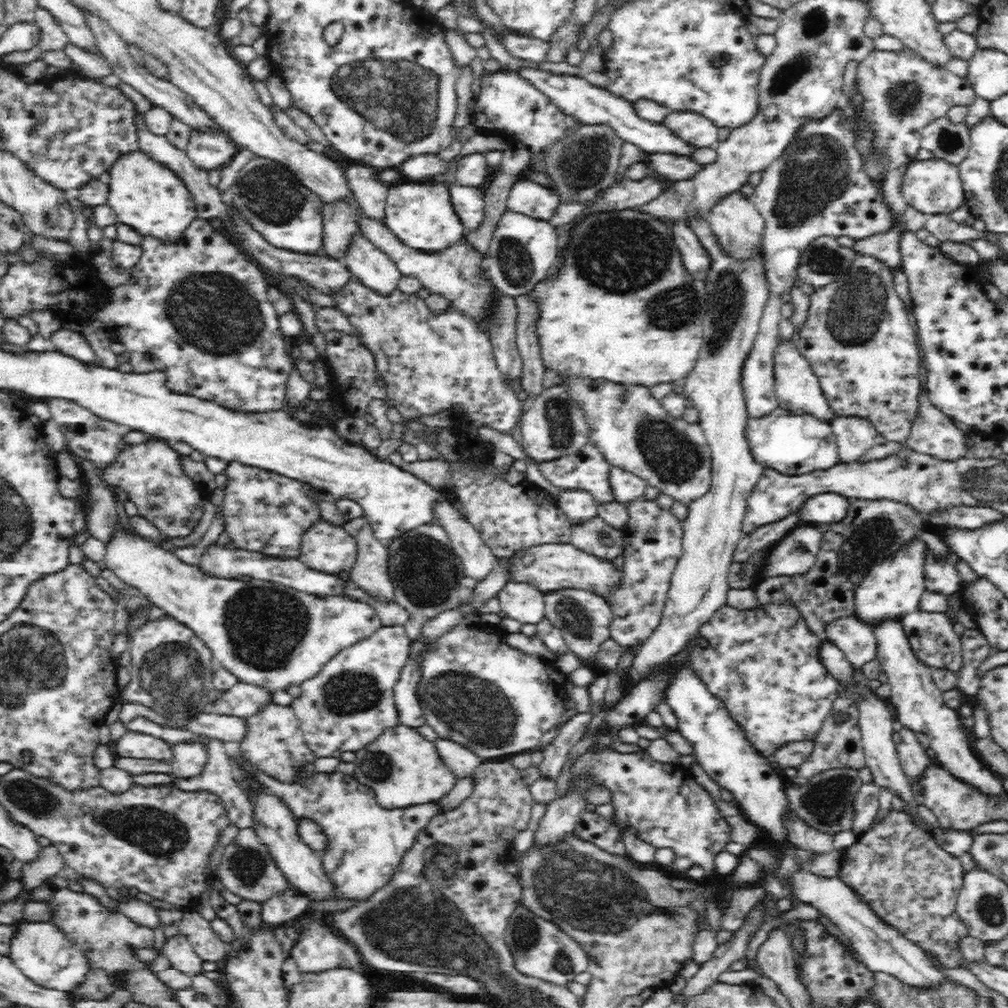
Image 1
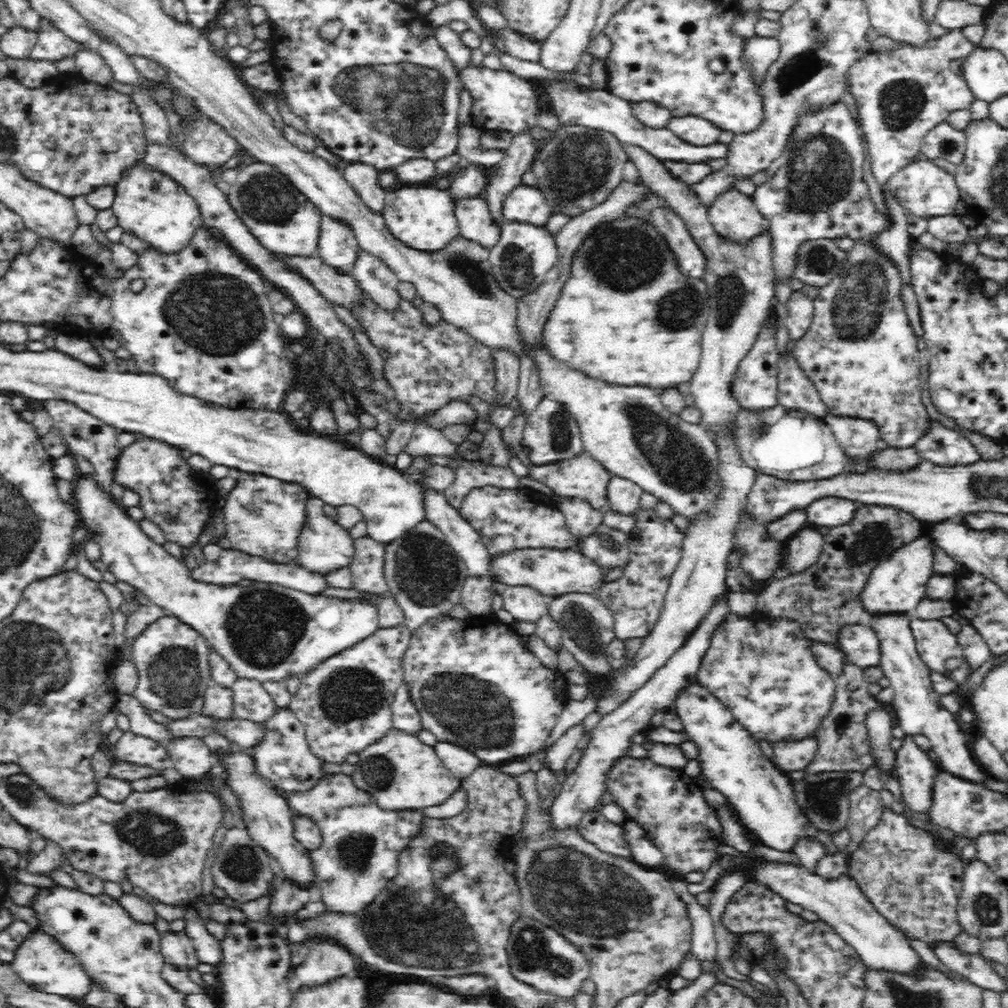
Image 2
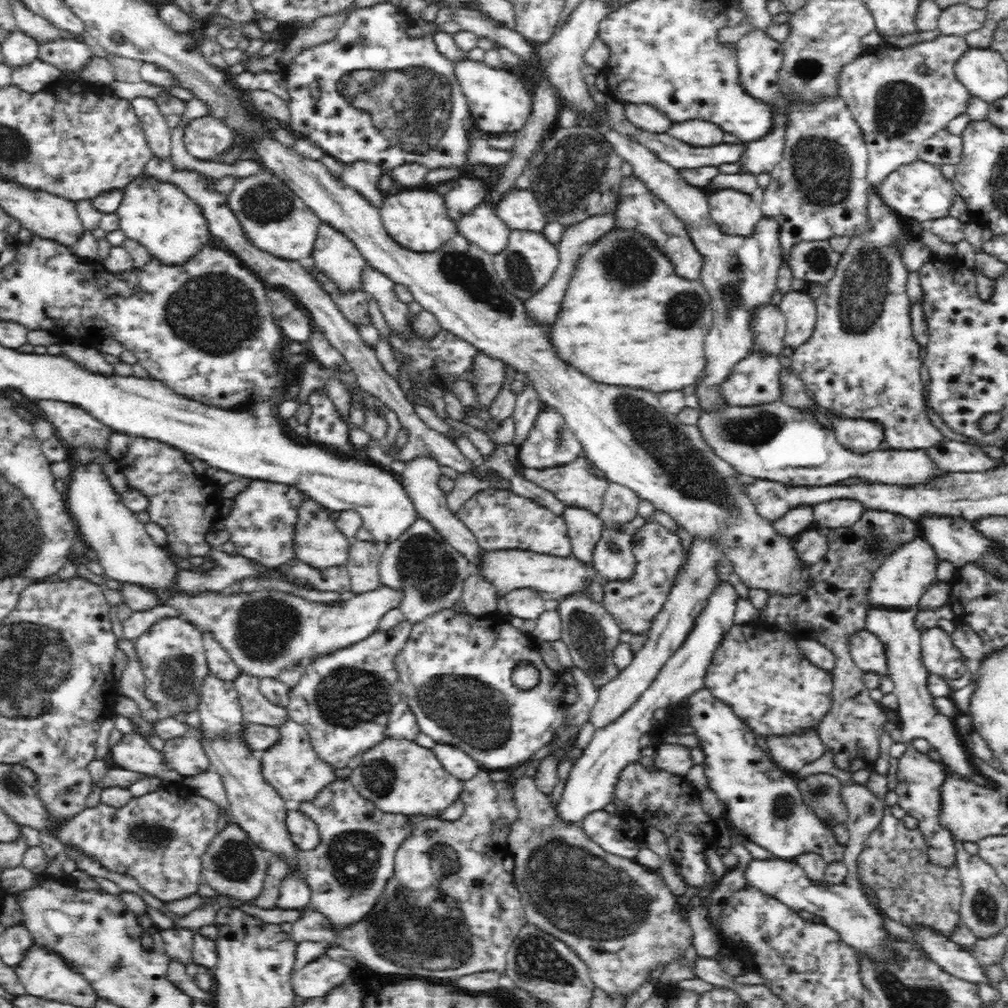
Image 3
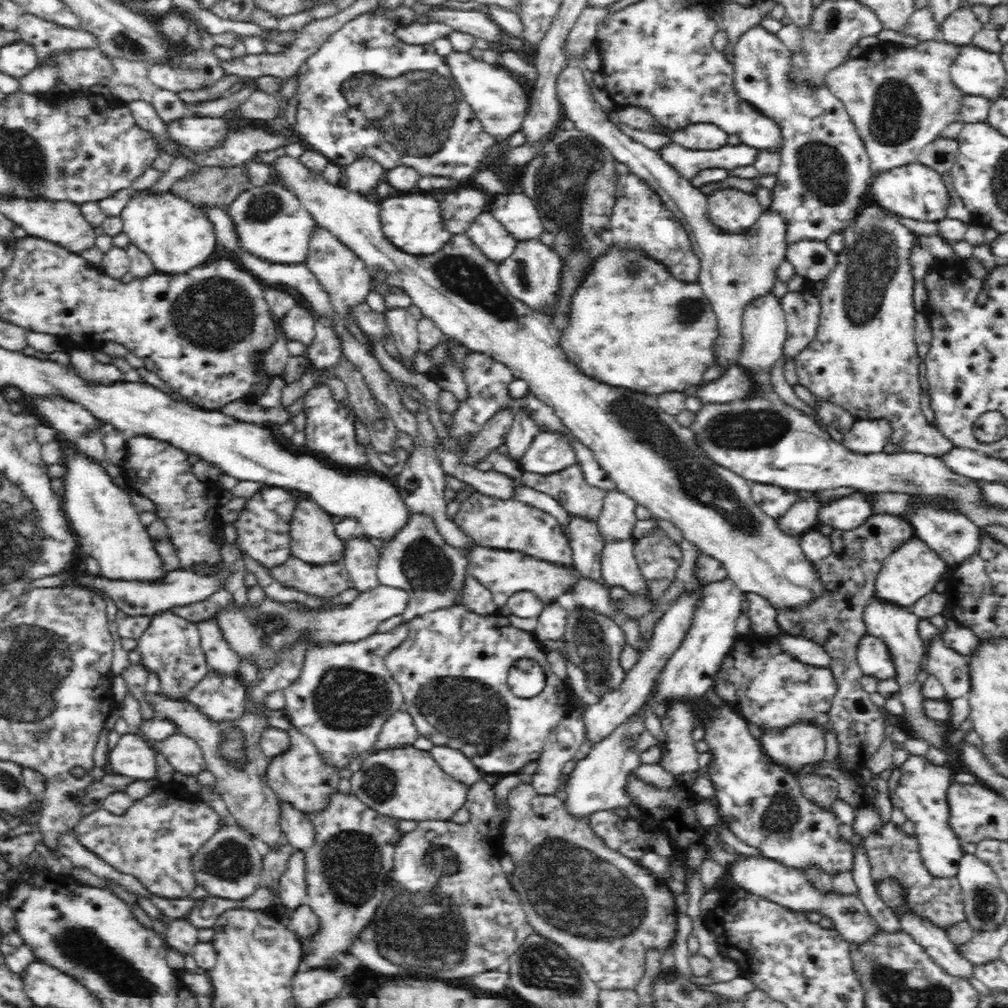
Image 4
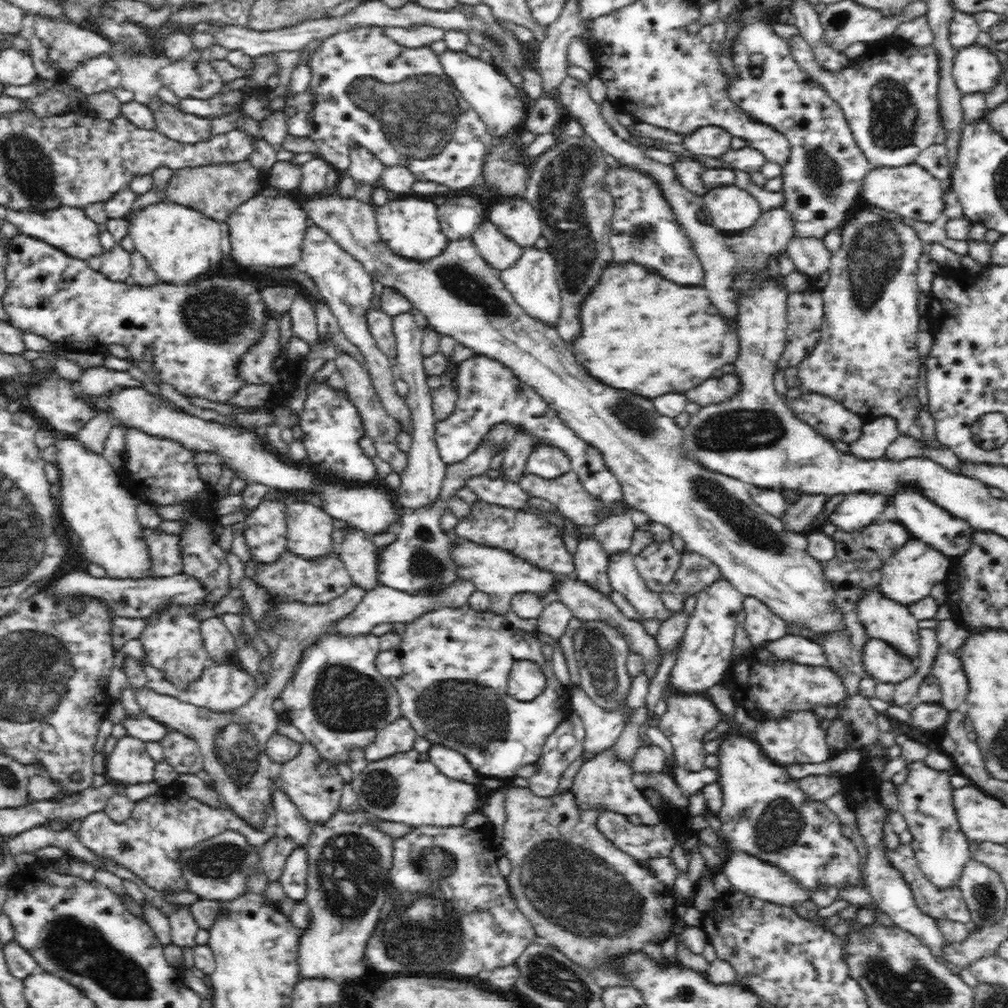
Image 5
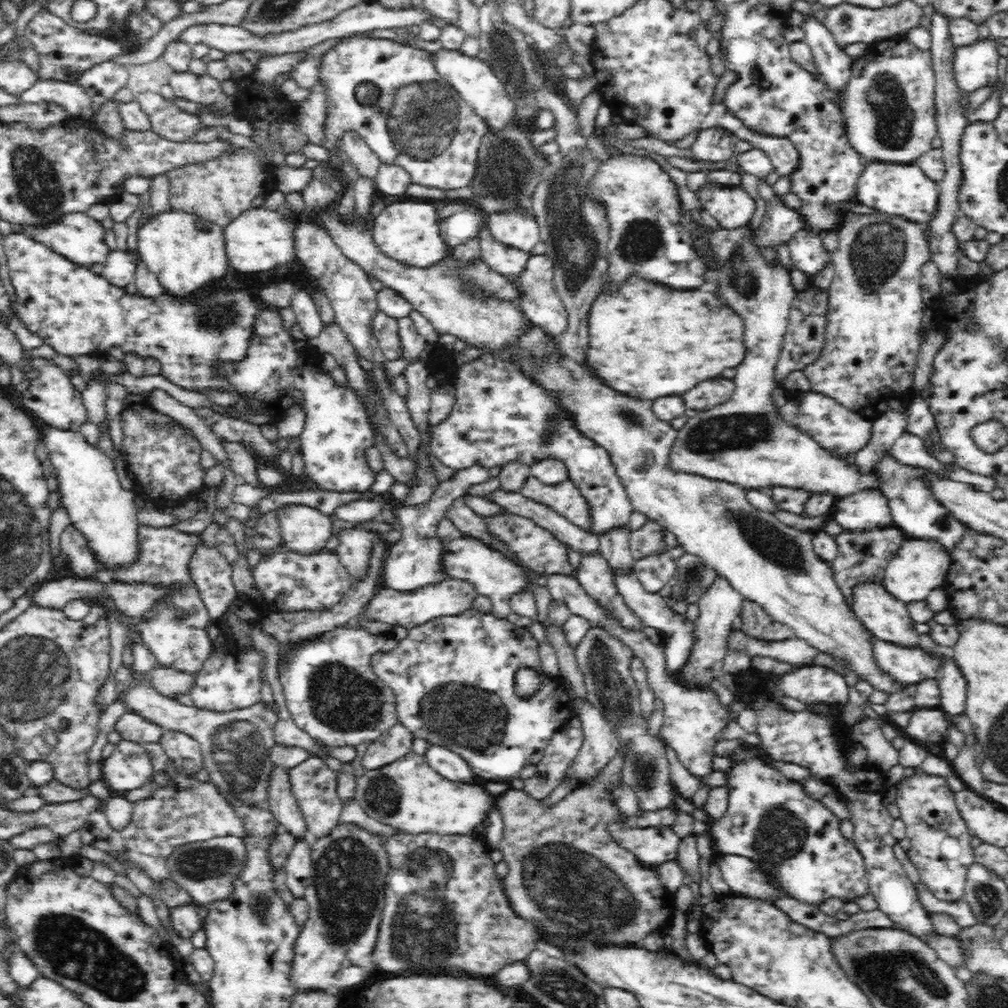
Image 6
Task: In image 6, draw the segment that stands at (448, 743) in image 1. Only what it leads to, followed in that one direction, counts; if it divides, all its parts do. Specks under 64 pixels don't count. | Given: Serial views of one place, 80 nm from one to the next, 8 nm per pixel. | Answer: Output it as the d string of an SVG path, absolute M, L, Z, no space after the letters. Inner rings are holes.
M430 745L425 752L426 761L442 777L453 782L474 784L474 774L466 760L456 752L438 745Z

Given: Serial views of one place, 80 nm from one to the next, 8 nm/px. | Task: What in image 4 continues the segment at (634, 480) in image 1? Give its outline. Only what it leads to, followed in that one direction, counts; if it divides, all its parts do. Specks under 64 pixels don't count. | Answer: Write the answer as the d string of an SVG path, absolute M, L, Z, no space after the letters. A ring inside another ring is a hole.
M616 487L606 491L603 507L596 520L598 529L606 539L623 539L632 536L636 519L636 501Z

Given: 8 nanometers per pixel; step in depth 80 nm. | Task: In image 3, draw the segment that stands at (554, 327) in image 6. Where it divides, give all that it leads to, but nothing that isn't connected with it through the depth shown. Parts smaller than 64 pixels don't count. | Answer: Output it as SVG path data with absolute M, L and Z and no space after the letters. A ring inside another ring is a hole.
M510 229L505 247L493 254L496 276L502 281L503 288L520 300L534 296L548 282L558 261L557 245L548 240L543 231Z

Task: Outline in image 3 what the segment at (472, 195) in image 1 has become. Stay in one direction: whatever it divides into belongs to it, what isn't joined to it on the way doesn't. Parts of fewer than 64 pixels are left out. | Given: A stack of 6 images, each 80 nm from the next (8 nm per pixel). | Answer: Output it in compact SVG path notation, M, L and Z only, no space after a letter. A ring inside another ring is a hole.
M479 202L457 218L457 232L482 250L496 254L506 244L510 229L487 202Z

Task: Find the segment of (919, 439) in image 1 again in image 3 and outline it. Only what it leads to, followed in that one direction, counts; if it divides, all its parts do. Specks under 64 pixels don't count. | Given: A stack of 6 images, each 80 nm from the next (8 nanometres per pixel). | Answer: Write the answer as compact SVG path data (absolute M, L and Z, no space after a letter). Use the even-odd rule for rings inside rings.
M943 438L938 442L938 444L930 445L923 450L926 451L928 458L930 458L930 460L935 464L935 467L939 468L940 471L981 471L997 467L998 464L1004 463L1001 459L994 460L990 458L984 451L982 451L978 444L966 444L966 442L958 442L958 440L952 440L952 438Z

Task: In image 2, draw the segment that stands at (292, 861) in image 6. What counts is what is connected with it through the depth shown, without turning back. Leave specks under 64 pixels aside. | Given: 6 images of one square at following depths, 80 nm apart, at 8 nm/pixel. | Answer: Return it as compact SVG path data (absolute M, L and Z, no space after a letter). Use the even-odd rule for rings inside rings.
M283 879L272 894L268 909L272 918L289 918L298 910L302 910L308 902L310 902L308 889Z

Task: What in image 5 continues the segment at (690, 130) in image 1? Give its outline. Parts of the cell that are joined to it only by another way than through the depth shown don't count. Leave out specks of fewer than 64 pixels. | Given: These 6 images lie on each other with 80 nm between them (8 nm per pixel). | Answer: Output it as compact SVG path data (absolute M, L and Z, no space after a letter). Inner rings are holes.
M701 126L682 136L682 146L696 155L718 158L731 147L732 138L719 126Z

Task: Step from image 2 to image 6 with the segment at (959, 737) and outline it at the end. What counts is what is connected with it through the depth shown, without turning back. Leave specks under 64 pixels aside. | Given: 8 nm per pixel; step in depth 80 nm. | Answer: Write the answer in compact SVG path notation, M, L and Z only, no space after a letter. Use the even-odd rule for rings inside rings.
M858 584L858 587L854 588L852 612L873 640L886 641L902 648L916 648L919 646L920 633L914 627L916 622L910 617L907 604L899 602L892 595L887 594L882 584Z

